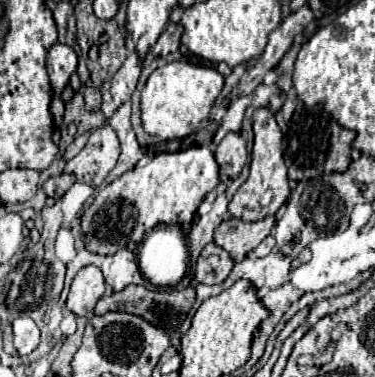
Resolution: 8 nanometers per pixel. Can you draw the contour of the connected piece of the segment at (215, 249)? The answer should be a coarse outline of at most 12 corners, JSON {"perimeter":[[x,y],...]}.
{"perimeter":[[209,243],[197,259],[195,279],[223,283],[235,265],[223,247]]}

